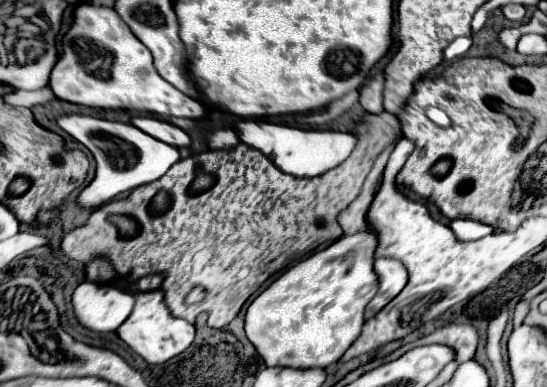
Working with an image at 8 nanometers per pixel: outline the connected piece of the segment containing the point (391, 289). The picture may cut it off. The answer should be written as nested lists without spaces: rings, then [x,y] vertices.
[[[377,258],[373,270],[379,278],[379,292],[365,308],[365,318],[373,318],[385,304],[389,304],[407,284],[407,270],[399,260]]]

